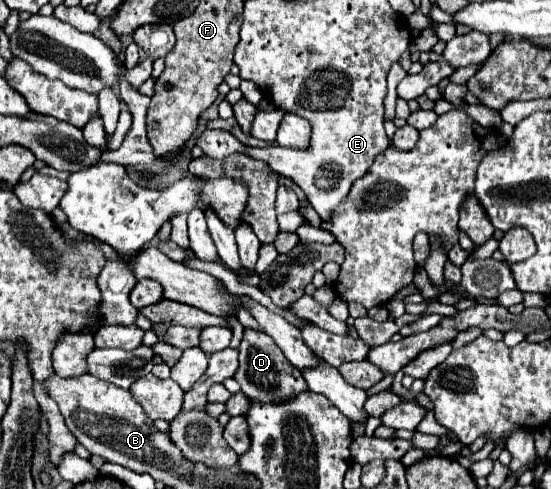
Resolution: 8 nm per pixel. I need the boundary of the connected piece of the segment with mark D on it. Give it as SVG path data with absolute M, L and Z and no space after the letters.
M249 327L243 331L243 341L239 345L239 369L233 377L237 379L237 383L241 385L241 391L247 397L257 397L259 401L283 401L307 389L307 383L299 373L299 369L295 369L295 365L287 361L287 357L271 341L271 337Z

